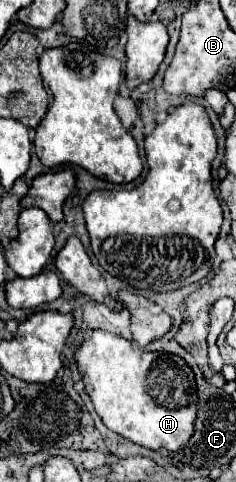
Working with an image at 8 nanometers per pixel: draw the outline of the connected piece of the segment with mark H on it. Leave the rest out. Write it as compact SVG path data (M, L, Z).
M94 330L90 338L86 338L76 350L76 358L78 370L82 372L82 378L86 382L86 392L92 398L98 416L110 430L150 450L166 448L168 452L178 452L188 444L198 420L198 388L192 368L180 356L142 352L140 348L134 348L132 340L126 340L120 334Z

